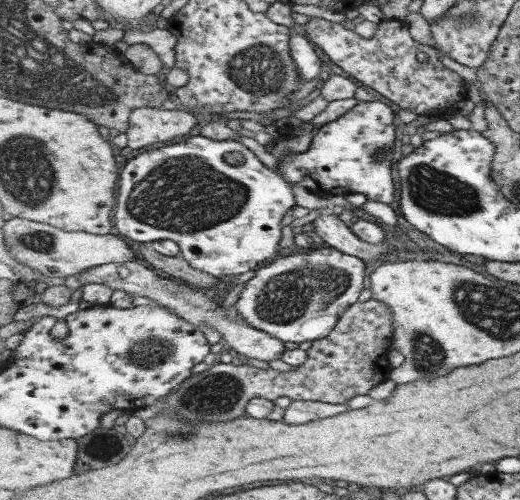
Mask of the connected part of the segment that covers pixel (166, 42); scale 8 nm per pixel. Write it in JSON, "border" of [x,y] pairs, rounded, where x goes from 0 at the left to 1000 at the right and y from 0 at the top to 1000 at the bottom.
{"border":[[[296,58],[290,64],[256,60],[237,70],[237,84],[246,90],[285,88],[315,122],[312,148],[321,148],[338,128],[340,74],[325,58]]]}

